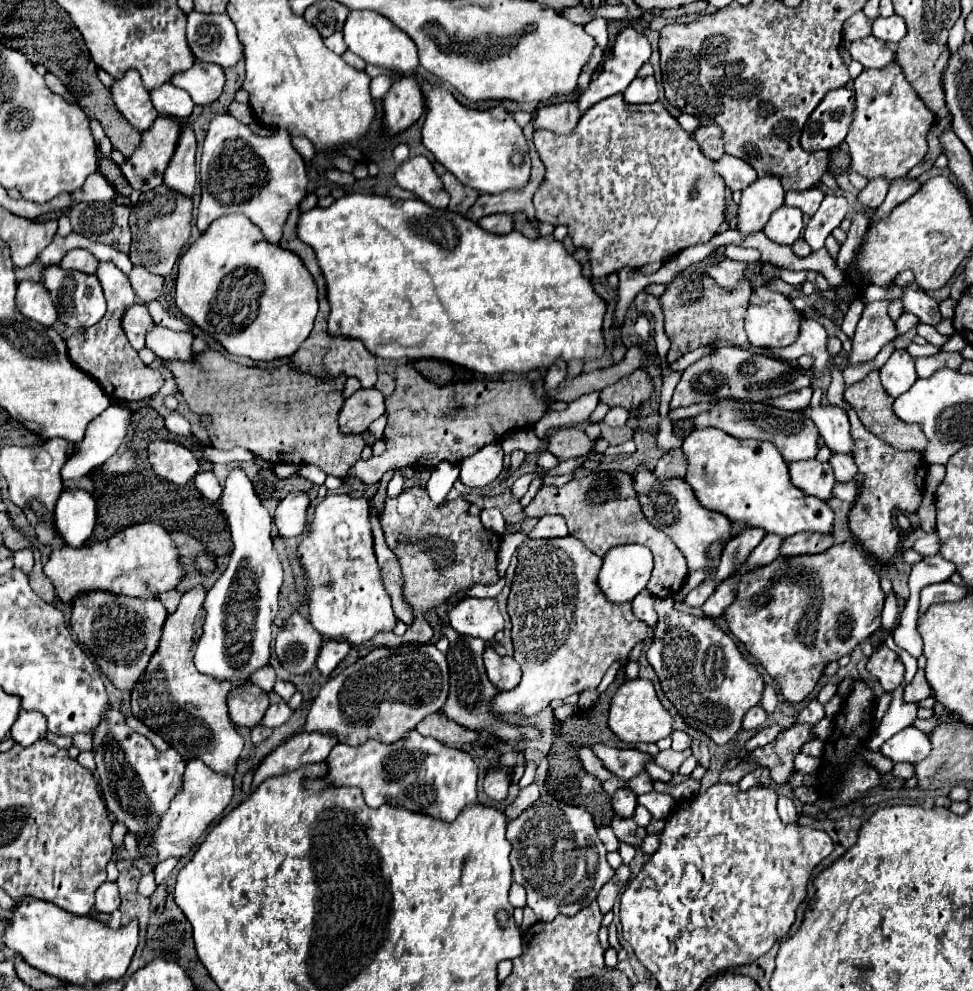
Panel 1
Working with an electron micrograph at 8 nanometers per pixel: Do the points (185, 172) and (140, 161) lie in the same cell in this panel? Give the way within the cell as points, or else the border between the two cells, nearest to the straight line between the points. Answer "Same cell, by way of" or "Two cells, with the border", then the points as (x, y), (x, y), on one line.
Two cells, with the border (163, 182), (164, 173), (168, 168), (168, 163), (172, 160), (172, 155), (174, 155), (179, 141), (180, 121)

